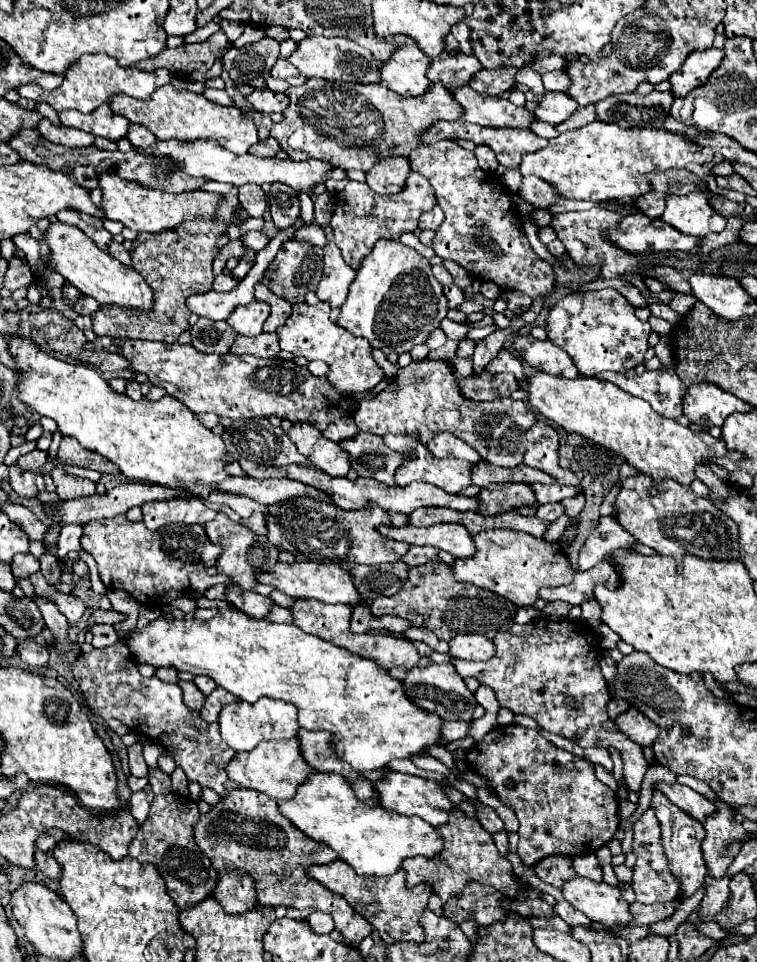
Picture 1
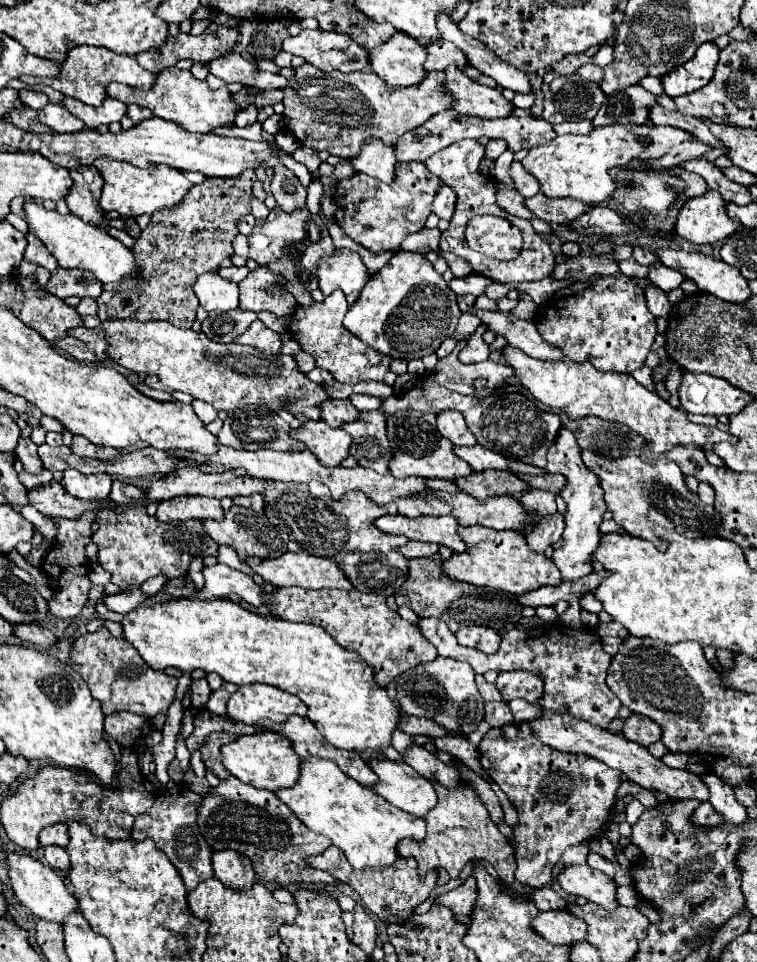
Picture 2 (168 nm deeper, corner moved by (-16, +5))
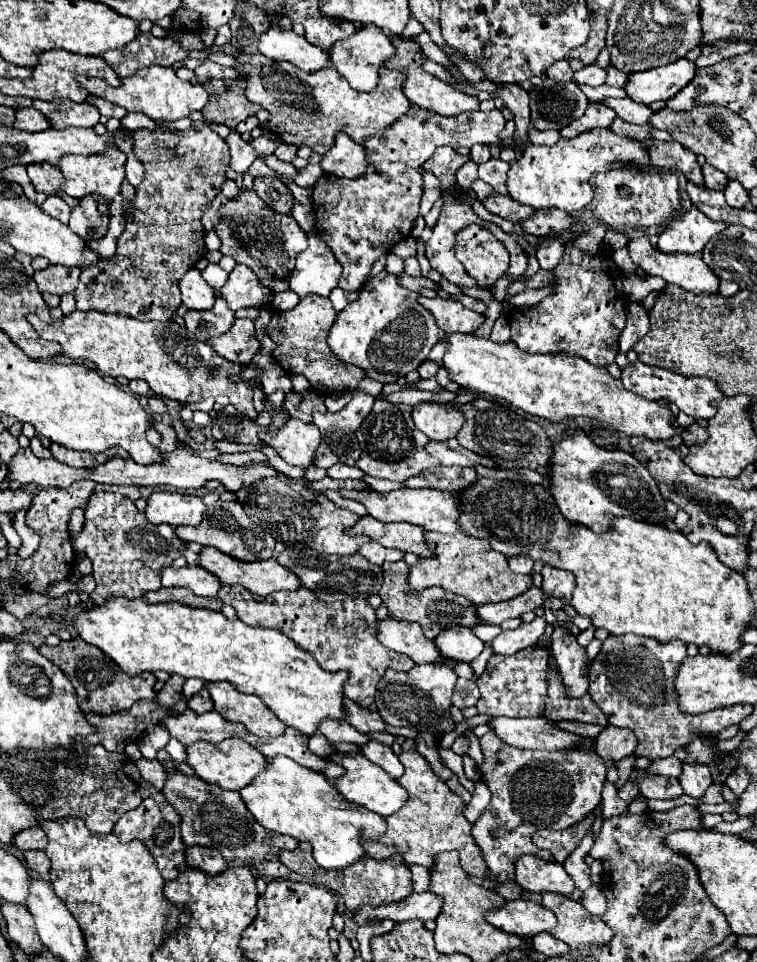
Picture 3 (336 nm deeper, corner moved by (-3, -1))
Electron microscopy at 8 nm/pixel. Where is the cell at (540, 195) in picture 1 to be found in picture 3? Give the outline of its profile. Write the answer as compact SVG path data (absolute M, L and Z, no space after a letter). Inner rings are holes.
M491 159L483 165L479 165L479 179L489 183L497 193L507 195L507 187L505 187L507 171L509 171L509 163L505 163L501 159Z

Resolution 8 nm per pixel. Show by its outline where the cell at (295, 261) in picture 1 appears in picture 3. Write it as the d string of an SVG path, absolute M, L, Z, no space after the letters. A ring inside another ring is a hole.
M241 189L239 197L227 201L221 207L221 223L217 225L217 235L223 241L221 253L231 255L237 263L243 263L255 271L259 281L271 291L287 291L289 275L295 269L295 259L307 249L307 233L291 215L275 213L261 197L253 191Z

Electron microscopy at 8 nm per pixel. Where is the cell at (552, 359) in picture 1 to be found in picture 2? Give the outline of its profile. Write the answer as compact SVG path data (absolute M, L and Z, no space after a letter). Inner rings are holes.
M470 307L470 313L480 317L480 321L494 331L496 335L504 335L508 339L508 345L518 347L526 355L540 359L540 361L550 361L550 359L564 359L564 353L540 337L532 321L518 319L512 313L502 313L502 311L482 311Z

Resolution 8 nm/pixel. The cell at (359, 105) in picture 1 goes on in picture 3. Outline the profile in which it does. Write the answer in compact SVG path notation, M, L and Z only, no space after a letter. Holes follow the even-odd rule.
M279 61L263 67L261 75L251 75L247 81L245 93L249 101L259 103L271 113L269 129L287 145L311 147L315 153L325 155L339 131L345 131L353 141L365 143L375 133L389 129L399 117L407 115L411 109L409 99L403 95L405 73L395 73L393 69L381 69L383 77L379 89L365 93L353 89L341 73L335 73L333 67L321 69L319 73L303 73L287 61Z

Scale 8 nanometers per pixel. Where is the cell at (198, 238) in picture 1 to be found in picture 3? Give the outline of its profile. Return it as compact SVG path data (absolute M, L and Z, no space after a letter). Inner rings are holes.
M197 121L189 131L177 133L139 129L135 131L135 147L139 147L137 159L145 165L145 179L137 187L135 211L127 221L125 233L117 241L115 257L103 261L103 265L97 265L97 273L95 267L81 271L81 281L75 289L75 301L79 311L99 311L113 315L119 313L139 321L171 321L177 313L177 307L181 305L179 277L183 275L183 269L193 269L195 263L205 255L207 247L203 239L205 229L201 223L201 209L221 193L221 185L227 181L225 173L229 169L229 147L201 121ZM155 141L159 141L159 145L167 145L167 149L177 149L175 153L183 153L187 161L199 161L203 169L195 169L195 165L175 165L175 161L167 161L165 157L159 157L159 153L151 153L151 145L155 145Z

